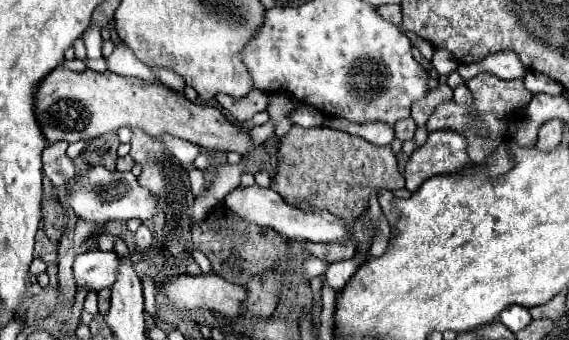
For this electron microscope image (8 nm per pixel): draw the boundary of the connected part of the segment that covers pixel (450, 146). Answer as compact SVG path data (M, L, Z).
M433 131L429 133L429 139L425 145L421 145L411 157L405 167L405 179L407 189L413 193L423 181L427 181L433 175L441 173L455 173L471 161L465 153L467 141L457 131Z

